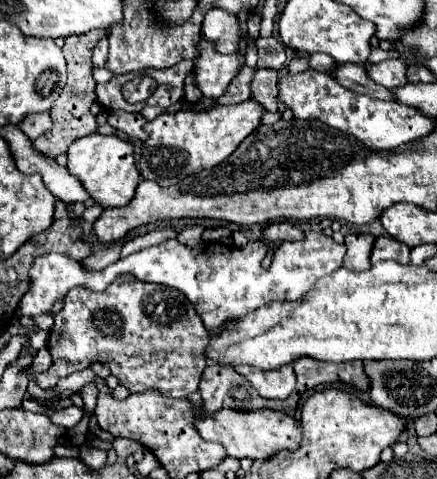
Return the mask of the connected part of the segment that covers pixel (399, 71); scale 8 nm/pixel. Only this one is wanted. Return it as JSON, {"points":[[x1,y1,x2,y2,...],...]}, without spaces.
{"points":[[386,59,382,63,370,65,368,77,372,81,384,85,386,89,402,87,402,85,406,85,406,63,398,61,398,59]]}

